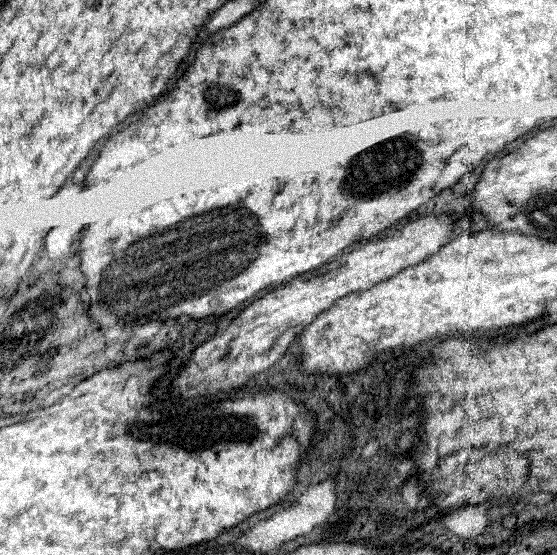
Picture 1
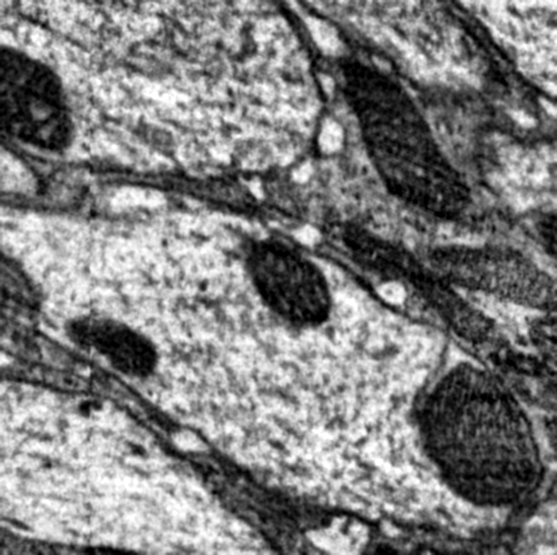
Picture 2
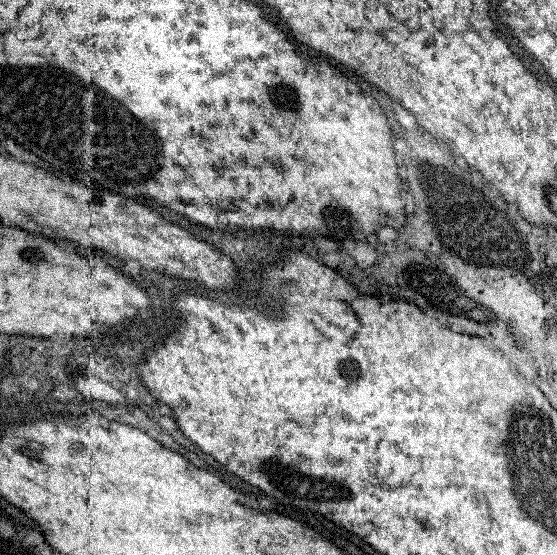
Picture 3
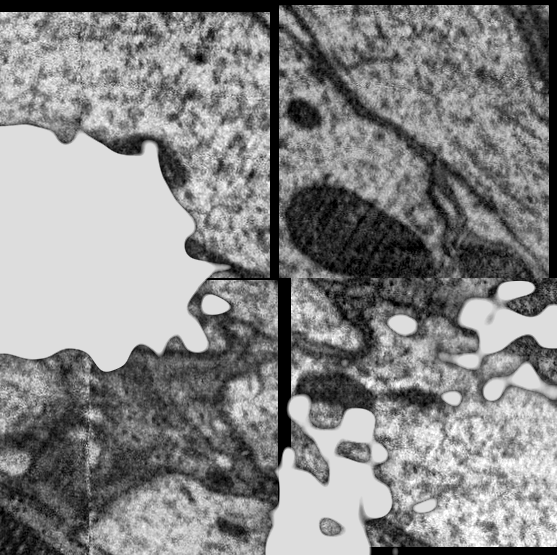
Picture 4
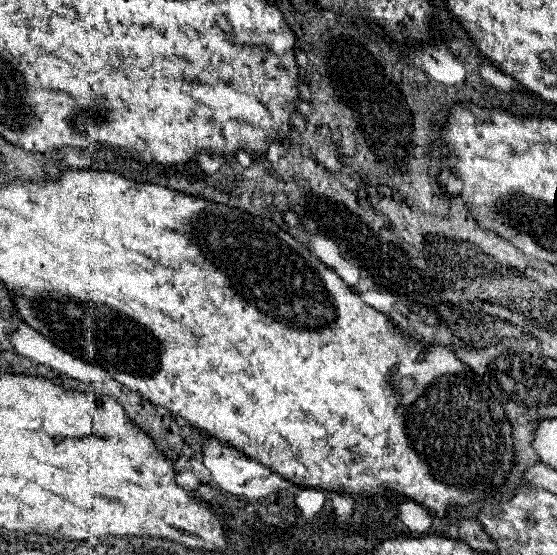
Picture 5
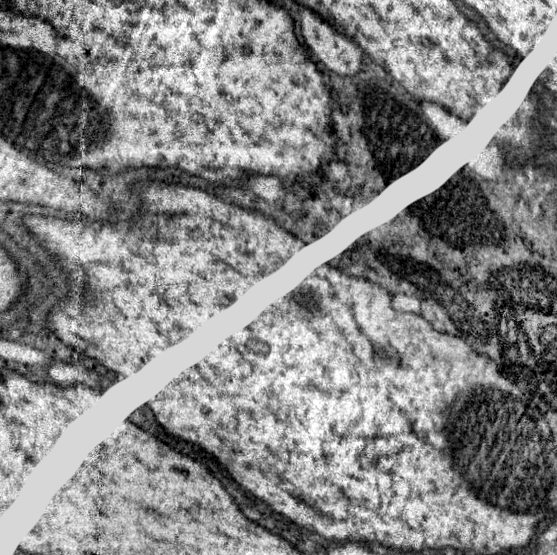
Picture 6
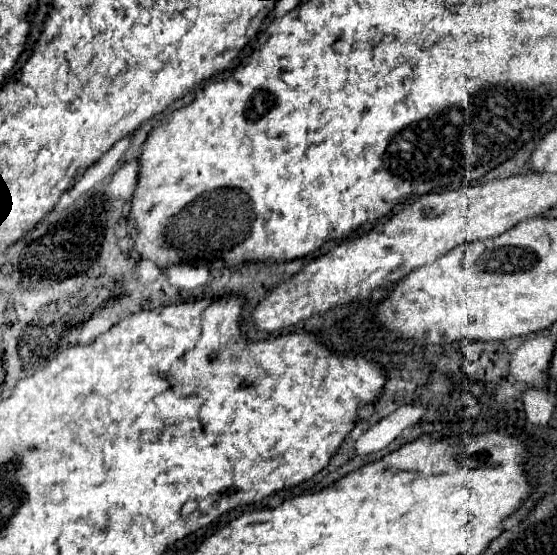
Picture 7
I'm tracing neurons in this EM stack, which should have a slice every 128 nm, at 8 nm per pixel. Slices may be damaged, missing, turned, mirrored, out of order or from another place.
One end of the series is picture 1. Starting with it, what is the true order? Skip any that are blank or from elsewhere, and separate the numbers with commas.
1, 4, 7, 3, 6, 2, 5

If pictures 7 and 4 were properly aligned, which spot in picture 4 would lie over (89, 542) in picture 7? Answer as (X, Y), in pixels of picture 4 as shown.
(479, 533)

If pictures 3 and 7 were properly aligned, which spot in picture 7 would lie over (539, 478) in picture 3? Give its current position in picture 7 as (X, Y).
(17, 478)

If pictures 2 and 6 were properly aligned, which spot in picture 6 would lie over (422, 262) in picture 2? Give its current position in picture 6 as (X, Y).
(431, 273)

